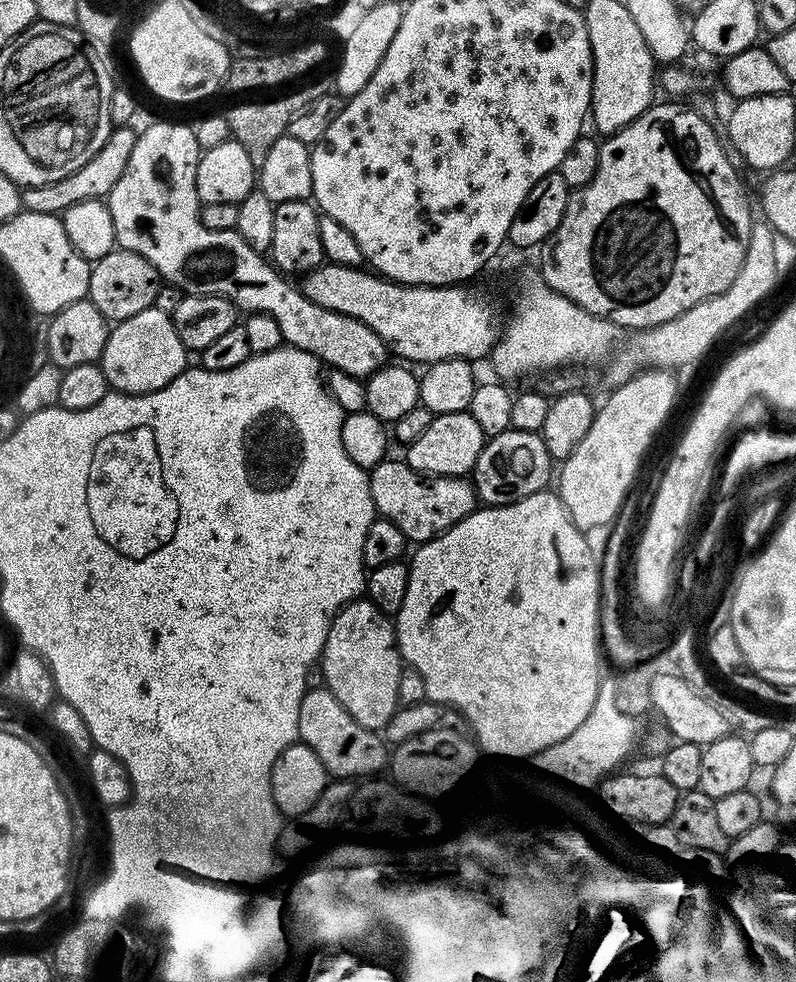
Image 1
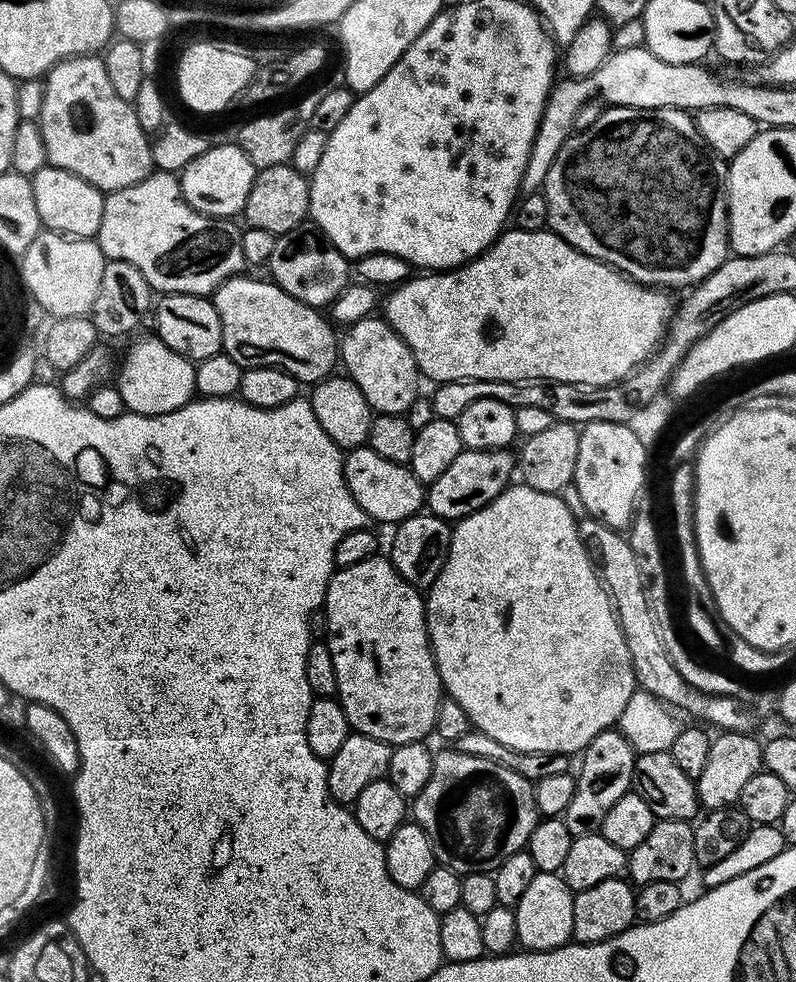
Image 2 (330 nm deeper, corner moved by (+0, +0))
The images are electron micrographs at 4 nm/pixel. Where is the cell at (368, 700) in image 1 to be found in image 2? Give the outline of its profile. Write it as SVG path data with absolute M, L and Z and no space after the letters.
M383 555L371 556L366 562L337 568L328 579L322 609L328 623L330 658L334 658L334 674L338 674L336 696L353 732L370 734L390 745L414 744L433 735L442 685L432 643L428 640L426 600L421 589L406 582L394 570L391 560Z

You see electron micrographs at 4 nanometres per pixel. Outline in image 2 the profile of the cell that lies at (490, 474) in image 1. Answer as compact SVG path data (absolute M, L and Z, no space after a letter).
M465 448L458 454L458 458L454 458L454 462L450 462L450 466L446 466L443 474L438 474L438 478L434 478L427 485L427 511L443 520L455 522L494 502L494 498L498 498L498 494L502 494L513 483L514 473L518 468L517 457L510 453L508 448Z

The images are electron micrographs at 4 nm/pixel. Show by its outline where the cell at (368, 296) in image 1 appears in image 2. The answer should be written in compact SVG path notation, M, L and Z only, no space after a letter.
M508 230L500 239L484 253L483 256L469 260L467 264L441 271L439 274L416 274L395 285L388 296L388 301L383 301L382 316L400 337L410 346L410 350L416 359L416 367L425 377L432 382L445 380L510 380L513 382L531 382L533 380L557 380L567 384L589 384L595 388L601 388L607 384L620 384L627 381L628 377L636 371L640 365L656 354L660 347L669 324L674 315L674 303L667 291L658 288L649 288L643 284L635 283L627 276L604 264L601 260L590 258L582 254L577 248L572 248L566 241L557 236L551 230L539 232L522 232Z

